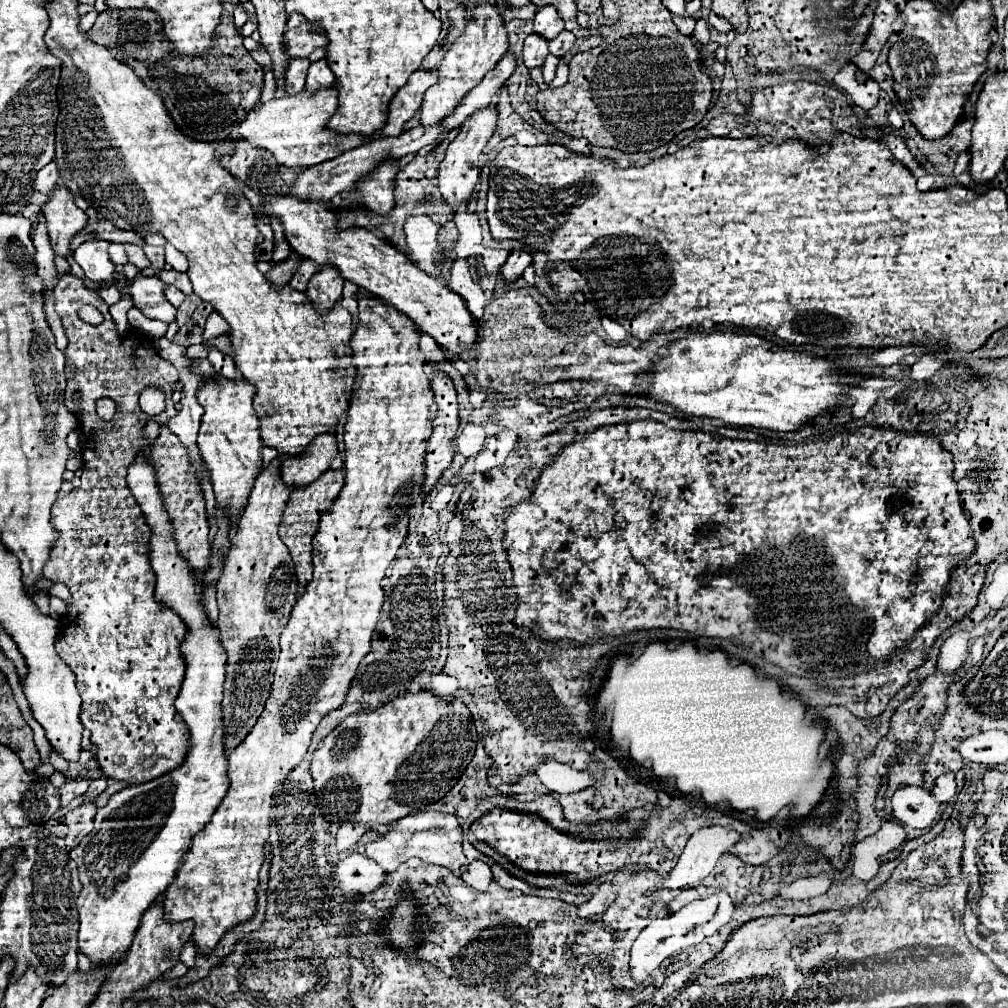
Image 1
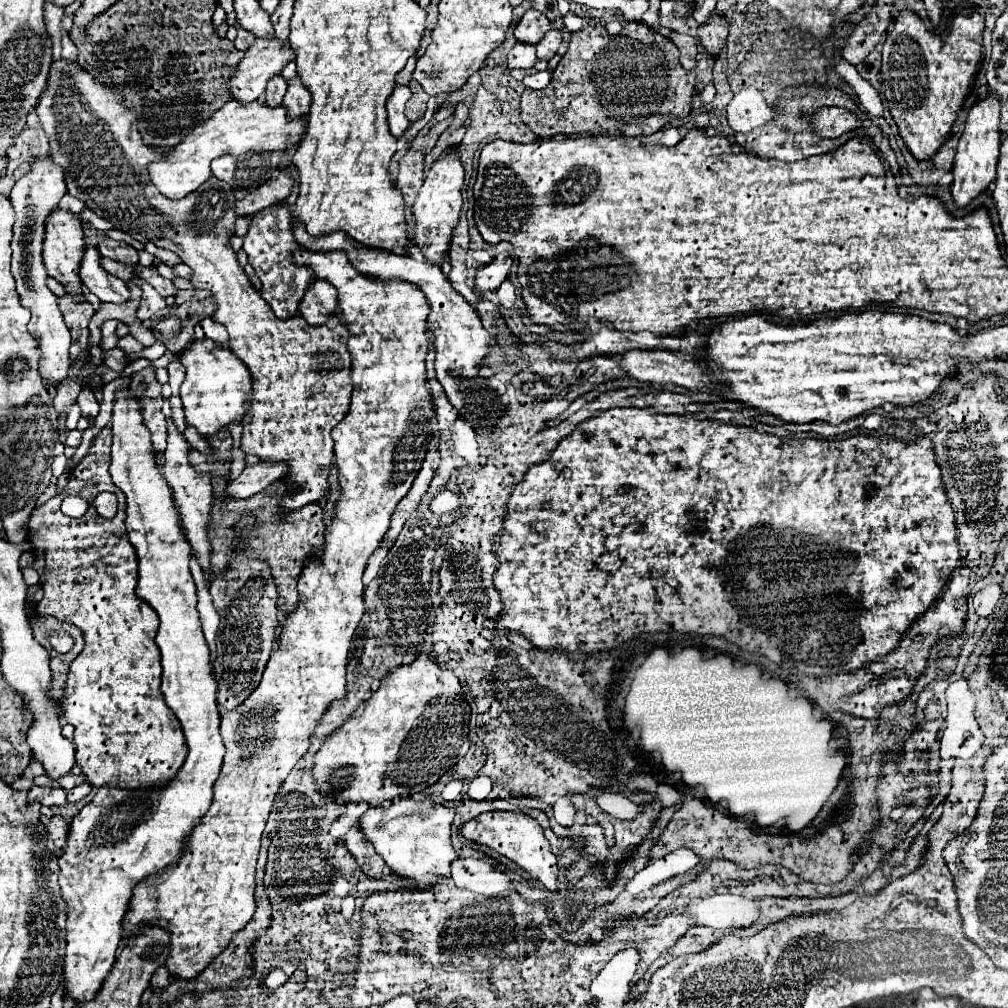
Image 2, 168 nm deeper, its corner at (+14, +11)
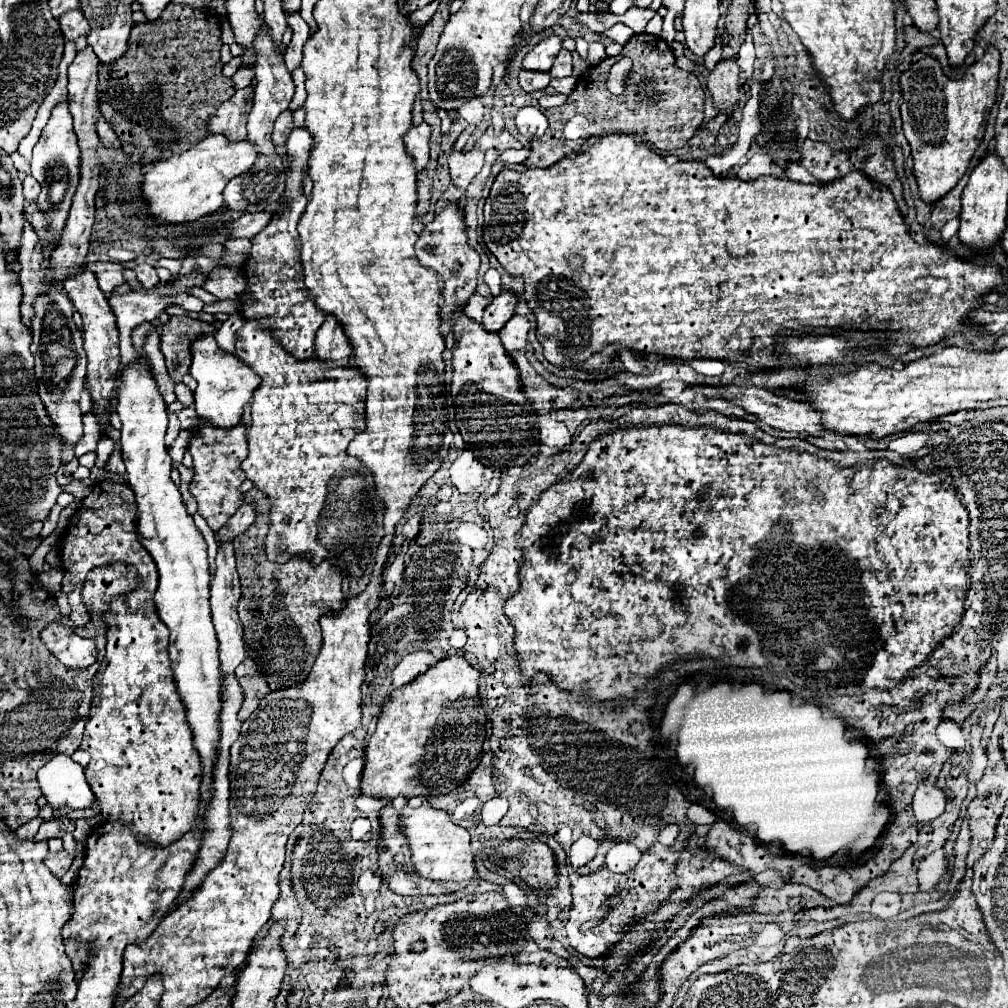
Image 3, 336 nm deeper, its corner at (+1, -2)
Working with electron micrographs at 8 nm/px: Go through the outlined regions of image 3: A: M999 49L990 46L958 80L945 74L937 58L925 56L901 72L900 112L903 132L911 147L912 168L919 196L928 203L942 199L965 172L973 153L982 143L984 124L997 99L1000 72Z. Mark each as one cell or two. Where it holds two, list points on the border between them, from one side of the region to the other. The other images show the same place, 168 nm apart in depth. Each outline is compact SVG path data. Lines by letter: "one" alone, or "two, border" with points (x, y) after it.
A: one

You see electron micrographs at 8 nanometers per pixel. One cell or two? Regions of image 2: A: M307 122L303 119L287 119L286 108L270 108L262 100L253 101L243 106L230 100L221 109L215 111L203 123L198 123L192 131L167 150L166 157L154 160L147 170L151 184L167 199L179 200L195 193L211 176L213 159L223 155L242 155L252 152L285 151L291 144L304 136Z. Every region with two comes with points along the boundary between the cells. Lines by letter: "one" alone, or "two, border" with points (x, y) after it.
A: one

